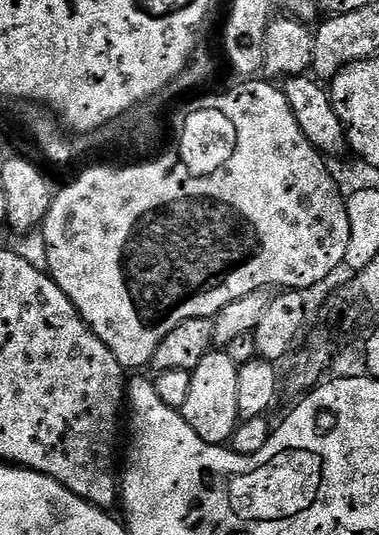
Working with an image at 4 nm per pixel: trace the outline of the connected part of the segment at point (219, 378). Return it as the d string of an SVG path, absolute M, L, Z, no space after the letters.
M227 351L207 353L192 369L190 379L190 396L182 410L186 423L198 431L198 435L208 445L227 446L232 440L236 426L241 419L238 415L238 371L240 366L230 359Z

